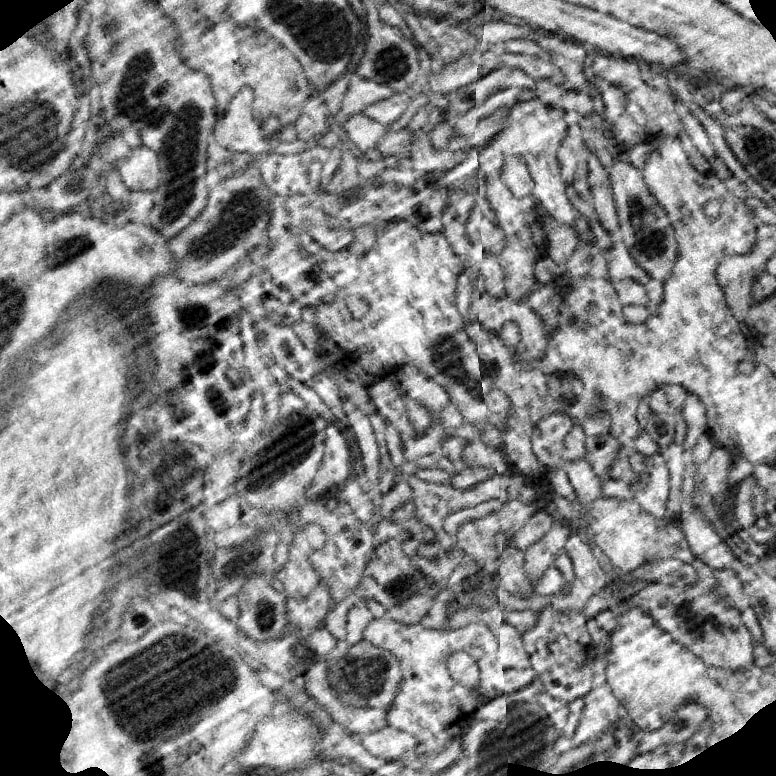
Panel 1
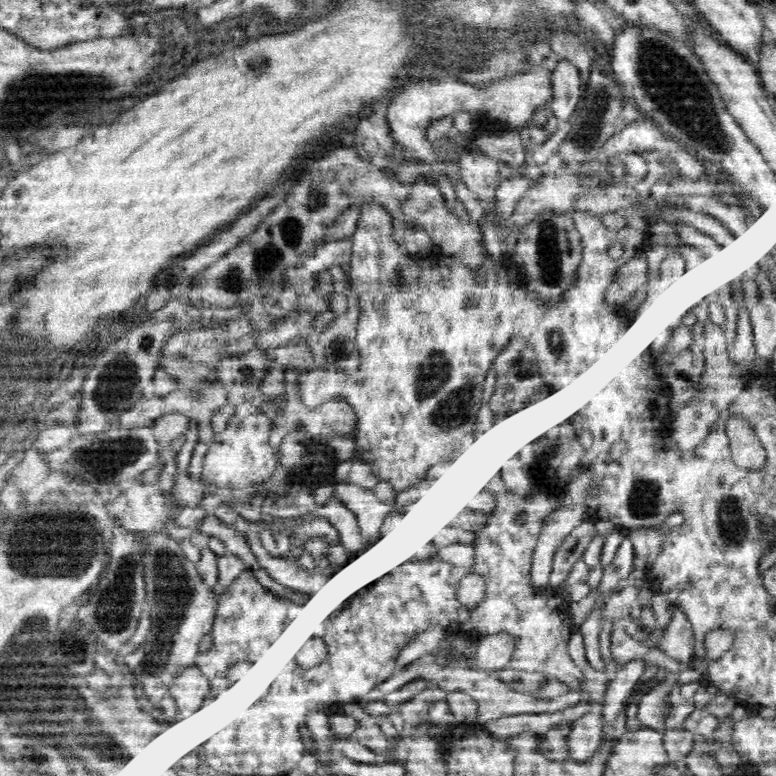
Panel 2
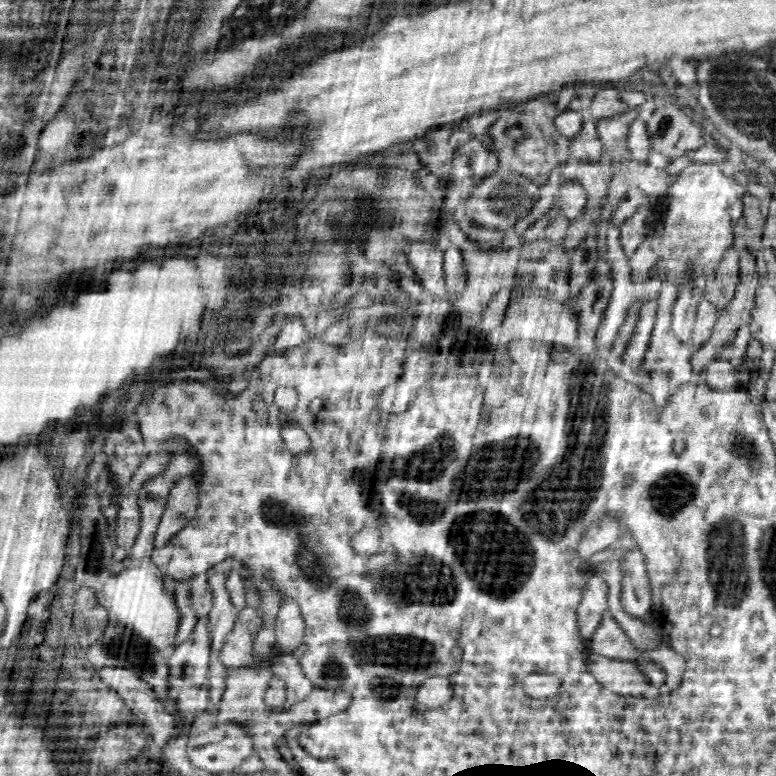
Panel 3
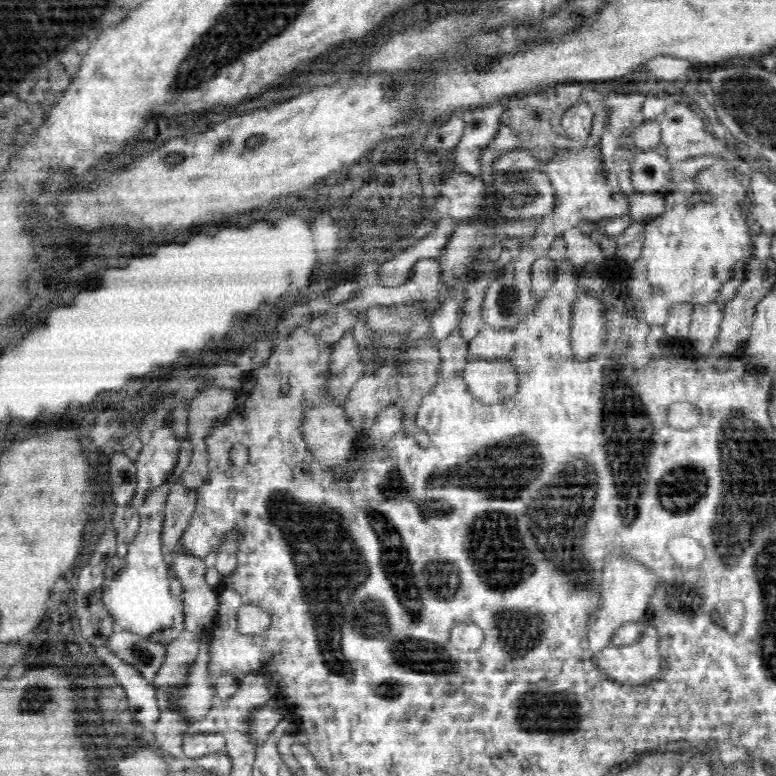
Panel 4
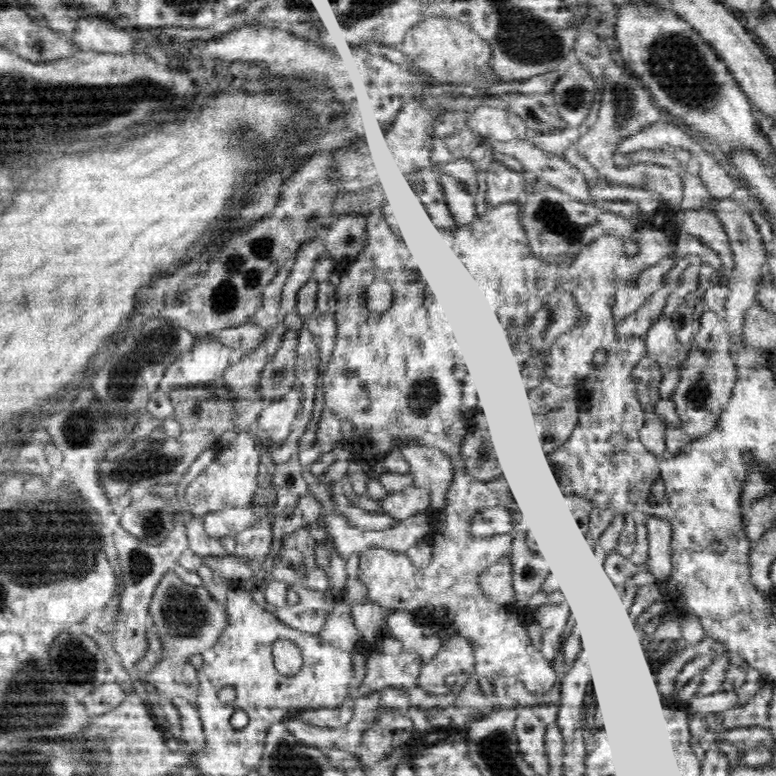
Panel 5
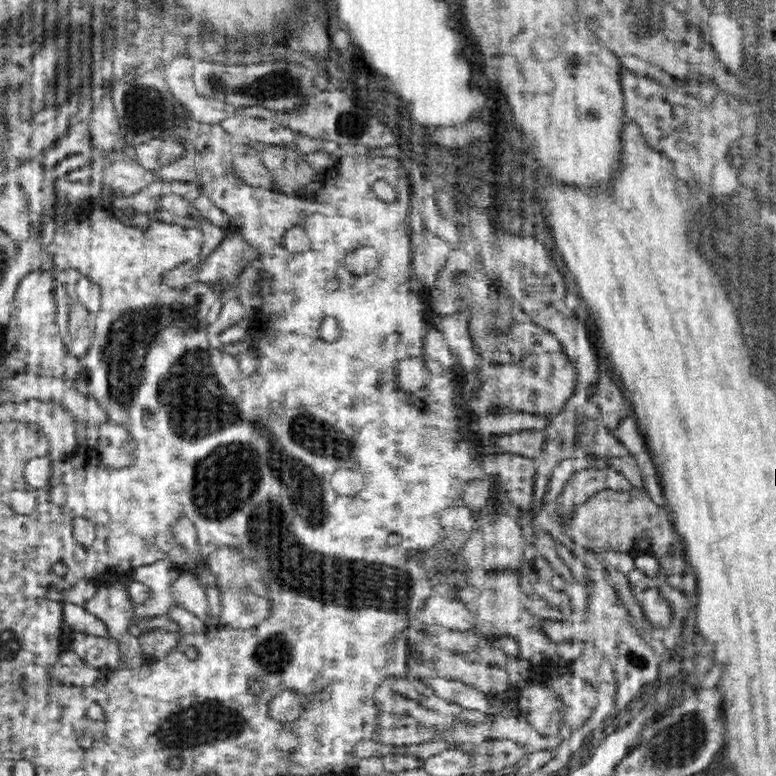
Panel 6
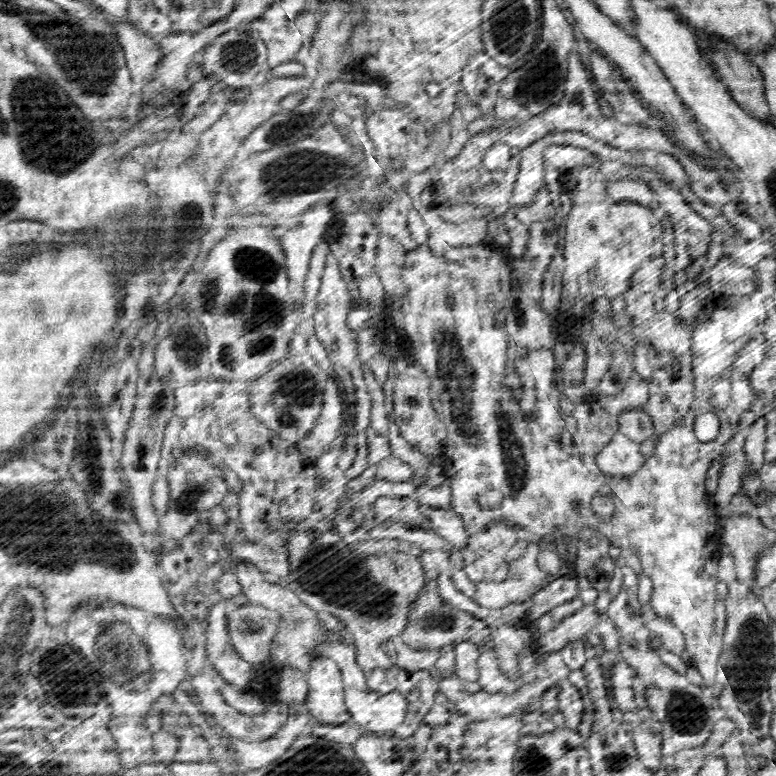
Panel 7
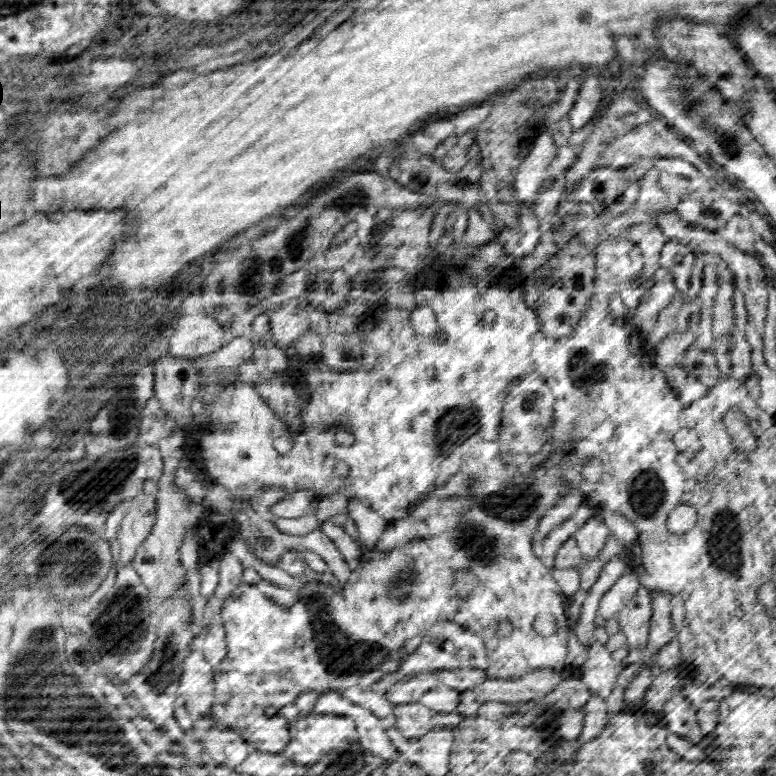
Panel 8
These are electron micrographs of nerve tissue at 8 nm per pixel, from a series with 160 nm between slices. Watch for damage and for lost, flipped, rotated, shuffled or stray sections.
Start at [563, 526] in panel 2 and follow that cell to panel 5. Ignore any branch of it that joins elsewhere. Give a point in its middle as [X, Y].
[497, 583]

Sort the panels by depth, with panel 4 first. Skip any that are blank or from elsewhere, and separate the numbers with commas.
4, 3, 6, 8, 2, 5, 1, 7

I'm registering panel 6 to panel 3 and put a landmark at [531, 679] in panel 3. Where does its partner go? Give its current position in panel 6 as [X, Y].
[93, 523]

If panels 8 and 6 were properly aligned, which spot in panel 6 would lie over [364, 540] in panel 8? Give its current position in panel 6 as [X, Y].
[237, 360]

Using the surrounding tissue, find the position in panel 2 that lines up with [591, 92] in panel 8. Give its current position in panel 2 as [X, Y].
[584, 84]

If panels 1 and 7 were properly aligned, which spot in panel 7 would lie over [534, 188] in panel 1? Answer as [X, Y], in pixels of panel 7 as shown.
[603, 289]

